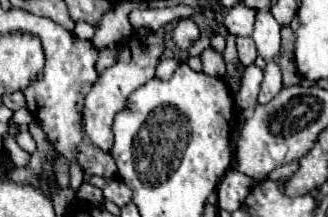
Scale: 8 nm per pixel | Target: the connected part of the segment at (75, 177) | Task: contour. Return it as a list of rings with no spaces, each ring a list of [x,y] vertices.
[[[75,160],[69,164],[69,176],[71,176],[71,182],[69,182],[71,188],[77,190],[83,184],[83,172],[81,172],[81,168],[79,168],[79,164]]]

